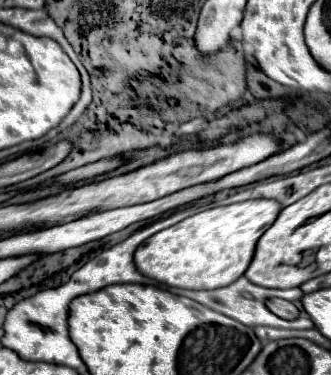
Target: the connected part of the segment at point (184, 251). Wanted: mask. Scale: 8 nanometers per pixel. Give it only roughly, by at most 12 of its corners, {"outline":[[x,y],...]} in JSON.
{"outline":[[282,204],[198,212],[140,244],[136,268],[214,290],[248,270]]}

